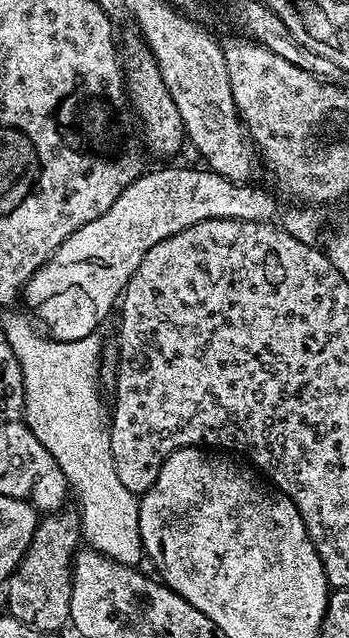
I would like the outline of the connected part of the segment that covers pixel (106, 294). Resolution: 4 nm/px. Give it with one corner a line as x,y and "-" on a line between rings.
162,168
154,172
141,173
110,206
106,214
99,215
93,222
80,227
64,240
62,246
52,253
25,284
23,300
36,314
35,319
42,320
52,327
50,335
58,341
77,341
93,335
98,324
108,315
115,302
119,301
128,281
137,272
142,258
158,244
174,233
188,229
204,220
244,220
260,223
277,223
280,216
280,204
275,196
251,184
236,183
209,168

